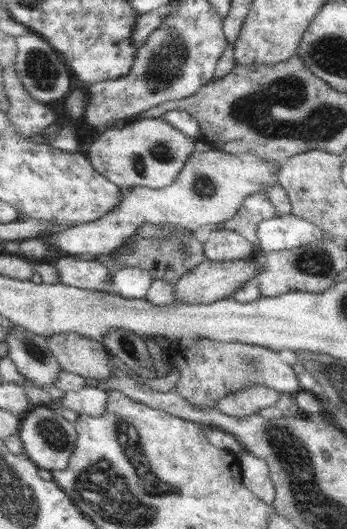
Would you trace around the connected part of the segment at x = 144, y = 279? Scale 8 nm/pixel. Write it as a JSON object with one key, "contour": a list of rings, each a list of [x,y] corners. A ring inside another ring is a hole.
{"contour":[[[136,267],[120,268],[111,279],[111,294],[127,299],[143,299],[153,281],[145,270]]]}

